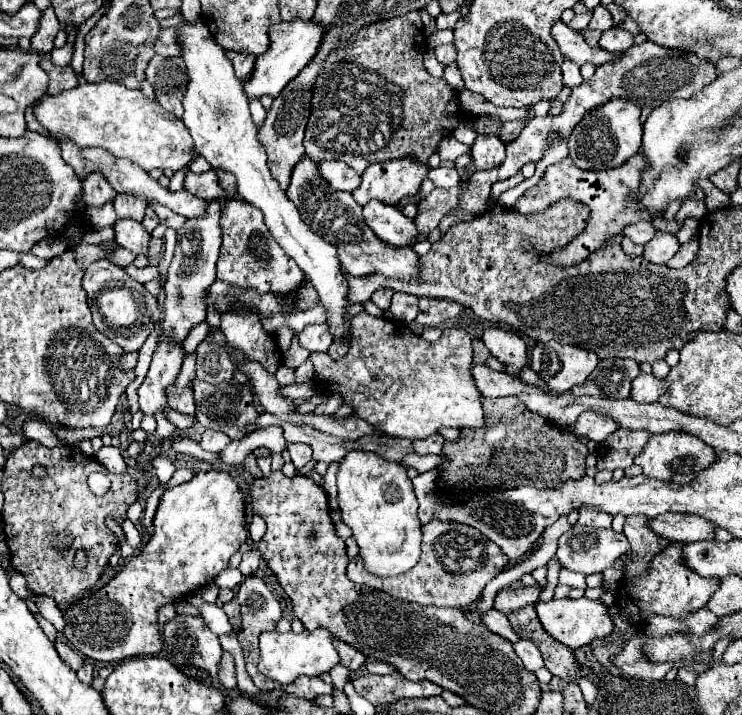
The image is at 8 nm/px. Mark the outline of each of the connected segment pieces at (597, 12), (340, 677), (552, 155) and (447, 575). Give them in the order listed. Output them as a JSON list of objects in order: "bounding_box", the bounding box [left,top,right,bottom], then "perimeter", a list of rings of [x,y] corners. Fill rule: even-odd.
[{"bounding_box":[588,5,614,31],"perimeter":[[[598,5],[598,7],[594,9],[594,17],[592,17],[592,21],[590,21],[588,29],[606,31],[606,29],[612,29],[612,27],[614,27],[614,21],[612,21],[612,15],[610,15],[610,11],[608,11],[606,7]]]},{"bounding_box":[329,664,350,690],"perimeter":[[[338,664],[330,670],[329,674],[334,687],[336,689],[343,690],[343,687],[349,680],[350,671],[343,665]]]},{"bounding_box":[536,141,568,175],"perimeter":[[[558,141],[558,145],[552,145],[552,149],[542,157],[542,161],[536,163],[536,173],[542,175],[548,165],[558,163],[558,161],[562,161],[564,157],[568,157],[568,145],[566,145],[566,141]]]},{"bounding_box":[348,521,508,609],"perimeter":[[[430,521],[422,525],[422,555],[420,561],[404,575],[396,577],[378,577],[364,569],[364,559],[356,555],[348,563],[348,577],[360,585],[384,591],[396,599],[412,601],[420,605],[436,607],[458,607],[468,609],[474,601],[480,599],[482,589],[508,567],[508,557],[502,549],[488,541],[478,529],[460,525],[460,523],[440,523]]]}]

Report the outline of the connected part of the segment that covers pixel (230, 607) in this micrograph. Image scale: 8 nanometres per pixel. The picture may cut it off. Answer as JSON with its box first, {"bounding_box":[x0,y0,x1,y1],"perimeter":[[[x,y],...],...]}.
{"bounding_box":[222,599,242,633],"perimeter":[[[232,599],[232,601],[224,603],[222,609],[228,615],[228,619],[230,619],[232,627],[234,627],[234,633],[240,633],[242,625],[240,625],[240,603],[238,599]]]}

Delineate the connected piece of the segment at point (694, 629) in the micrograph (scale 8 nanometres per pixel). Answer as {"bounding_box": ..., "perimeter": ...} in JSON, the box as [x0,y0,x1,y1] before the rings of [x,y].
{"bounding_box":[682,607,718,633],"perimeter":[[[702,607],[702,609],[692,611],[690,615],[682,617],[682,621],[690,633],[708,633],[708,629],[712,629],[712,625],[716,625],[718,617],[710,609]]]}

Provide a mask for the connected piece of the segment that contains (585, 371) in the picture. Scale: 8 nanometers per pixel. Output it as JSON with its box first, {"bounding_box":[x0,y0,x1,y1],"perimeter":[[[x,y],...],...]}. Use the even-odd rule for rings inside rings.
{"bounding_box":[530,341,598,391],"perimeter":[[[554,341],[538,343],[530,359],[534,373],[554,391],[570,391],[574,385],[582,385],[596,365],[598,357],[592,351]]]}

